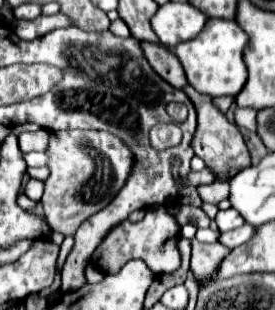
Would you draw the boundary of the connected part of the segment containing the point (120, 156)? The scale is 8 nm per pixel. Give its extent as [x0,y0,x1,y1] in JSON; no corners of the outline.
[41,130,135,222]

